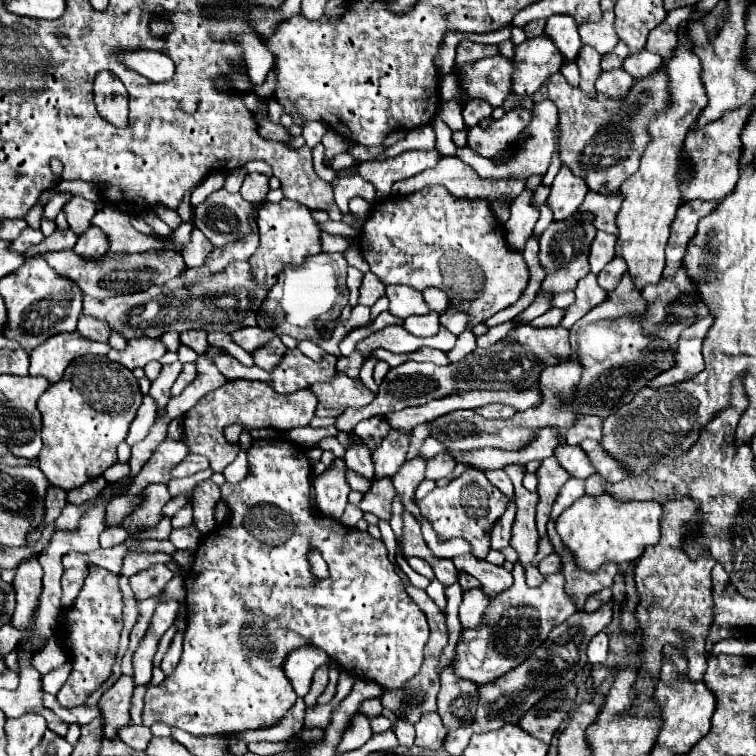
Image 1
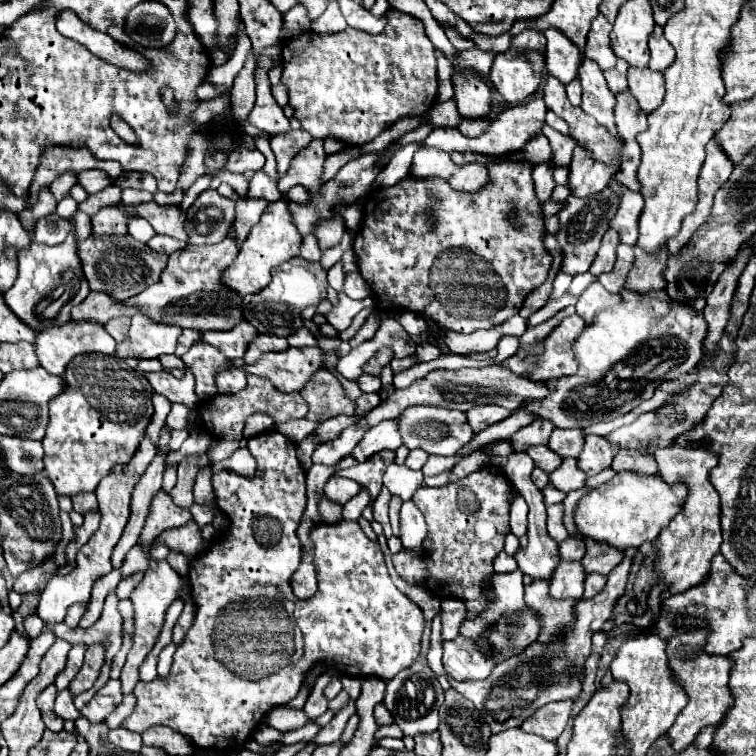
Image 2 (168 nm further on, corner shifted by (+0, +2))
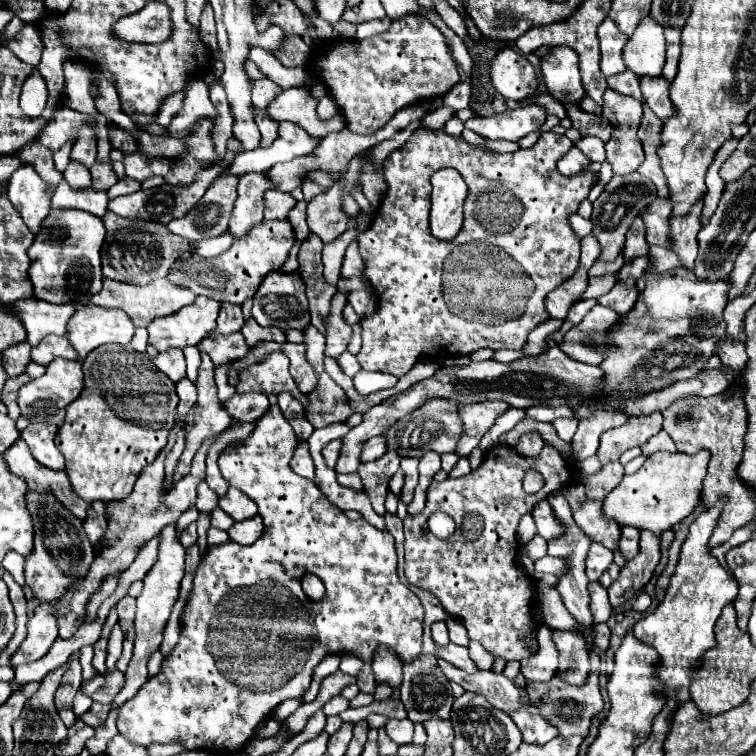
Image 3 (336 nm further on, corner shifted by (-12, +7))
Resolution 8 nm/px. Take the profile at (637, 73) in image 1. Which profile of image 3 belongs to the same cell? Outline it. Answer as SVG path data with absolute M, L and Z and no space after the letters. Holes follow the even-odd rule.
M660 76L660 78L640 78L640 88L642 94L646 98L648 108L662 120L666 120L668 116L672 116L672 112L676 108L672 108L672 100L668 96L668 82Z

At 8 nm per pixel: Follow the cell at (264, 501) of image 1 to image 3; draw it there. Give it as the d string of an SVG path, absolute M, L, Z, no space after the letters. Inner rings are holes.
M270 406L268 412L266 412L260 420L256 420L254 432L252 432L246 440L242 440L236 450L234 450L234 448L226 448L226 450L220 454L218 466L220 466L222 476L230 482L230 486L240 488L244 494L248 494L248 496L258 504L258 514L260 514L262 520L264 520L264 534L262 534L260 540L256 540L256 542L250 544L250 546L242 546L242 544L236 544L236 542L228 540L224 542L224 544L218 544L218 546L208 546L208 550L204 552L204 556L202 556L202 560L200 560L200 564L198 564L198 568L196 568L196 572L194 572L192 594L190 594L190 598L188 598L188 602L186 602L186 608L184 608L184 614L182 614L182 618L180 618L180 640L178 640L178 644L176 644L174 650L164 658L160 674L156 674L154 678L150 678L150 680L138 690L138 694L136 694L132 700L128 700L128 702L120 708L120 716L118 716L118 722L116 722L116 724L118 724L118 732L120 732L130 744L146 746L146 748L148 748L150 744L178 742L178 744L182 744L186 750L200 750L200 748L204 748L206 752L212 752L212 748L214 748L214 750L218 750L218 752L232 754L232 752L238 752L238 750L244 748L244 742L248 742L248 740L252 738L256 726L260 726L264 720L268 720L268 718L272 716L272 712L276 710L276 704L282 704L284 700L288 700L288 696L292 696L292 698L304 696L304 692L310 688L314 666L316 666L324 656L328 656L328 654L354 654L354 656L362 658L362 660L372 660L372 654L374 654L376 644L386 644L386 646L394 648L394 650L400 654L400 658L402 658L404 662L410 662L412 658L416 658L416 656L420 654L420 650L422 650L422 618L424 618L424 608L420 606L418 596L412 594L412 592L410 592L404 584L400 584L400 580L398 580L398 574L396 574L396 550L394 550L394 538L392 538L392 534L390 534L388 530L378 530L378 528L374 528L372 524L368 524L368 522L362 520L362 518L356 520L356 522L348 520L348 518L340 512L340 508L336 508L336 506L320 492L320 488L316 488L316 484L314 484L312 480L306 480L306 478L294 474L294 472L290 470L290 458L292 458L292 454L294 454L296 442L298 442L298 438L296 438L296 434L294 434L290 422L288 422L288 420L284 418L284 414L280 412L280 408L278 408L278 406ZM306 572L316 574L316 576L323 581L326 593L320 602L312 602L312 600L308 600L308 598L302 598L302 594L298 594L300 604L304 602L304 606L300 606L300 608L306 608L308 622L314 624L314 626L312 626L312 632L314 632L312 642L316 640L316 644L308 644L308 660L304 660L304 668L300 668L300 672L296 672L296 676L292 676L292 680L288 680L288 684L280 684L280 688L264 688L264 692L260 692L260 688L240 688L240 684L232 684L232 680L228 680L228 676L224 676L224 672L220 672L220 664L216 664L216 656L212 656L212 652L208 652L208 632L212 632L212 616L216 618L216 604L220 604L220 600L224 600L224 596L228 596L228 592L232 592L232 590L236 590L236 588L252 588L252 584L254 584L254 586L256 586L256 584L280 584L280 588L296 590L296 588L292 586L292 580L300 582Z

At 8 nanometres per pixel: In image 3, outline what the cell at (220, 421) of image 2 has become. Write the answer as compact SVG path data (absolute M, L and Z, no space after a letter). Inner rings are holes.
M282 352L266 354L260 362L238 372L238 382L235 385L237 393L280 394L280 392L290 392L296 400L300 400L306 406L308 396L296 388L294 378L288 372L288 366L290 366L290 360Z

